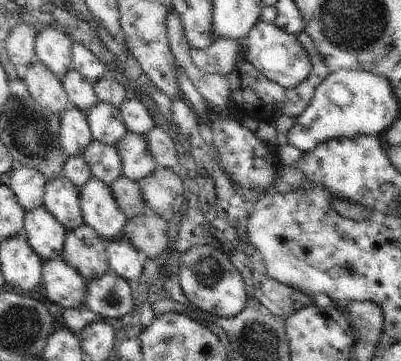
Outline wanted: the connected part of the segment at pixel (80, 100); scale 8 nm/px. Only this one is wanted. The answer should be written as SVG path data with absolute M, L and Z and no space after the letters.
M72 68L61 79L62 87L68 96L69 106L87 113L100 101L95 94L94 83L89 82Z

